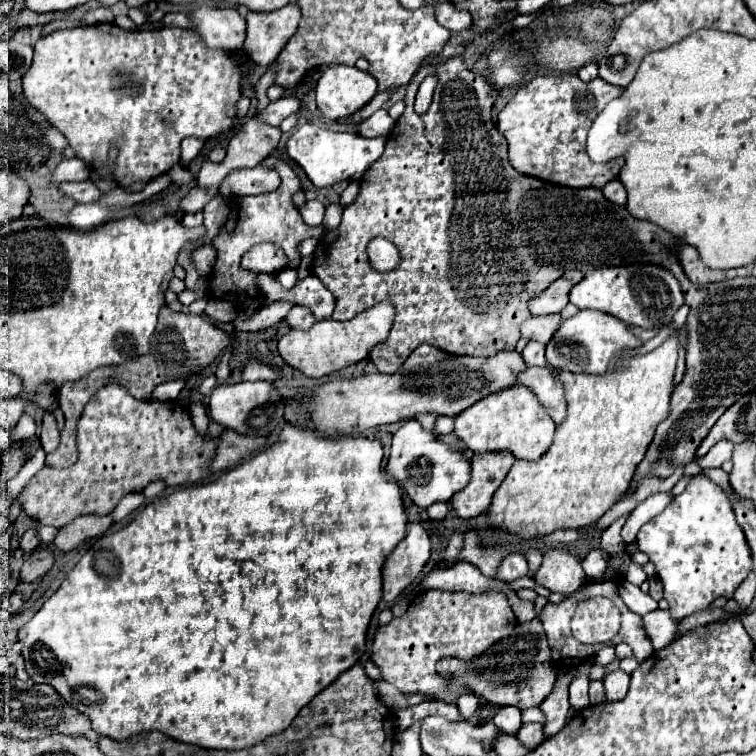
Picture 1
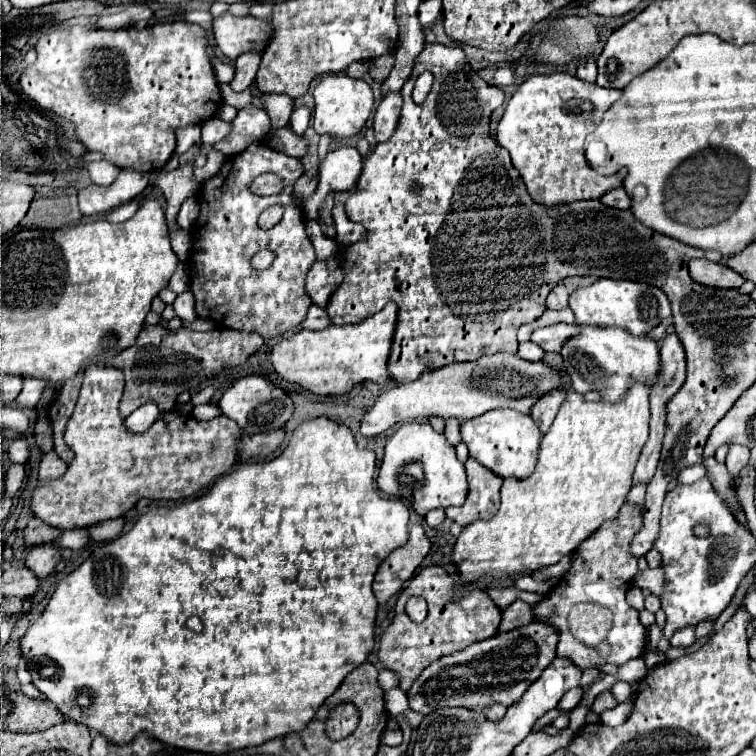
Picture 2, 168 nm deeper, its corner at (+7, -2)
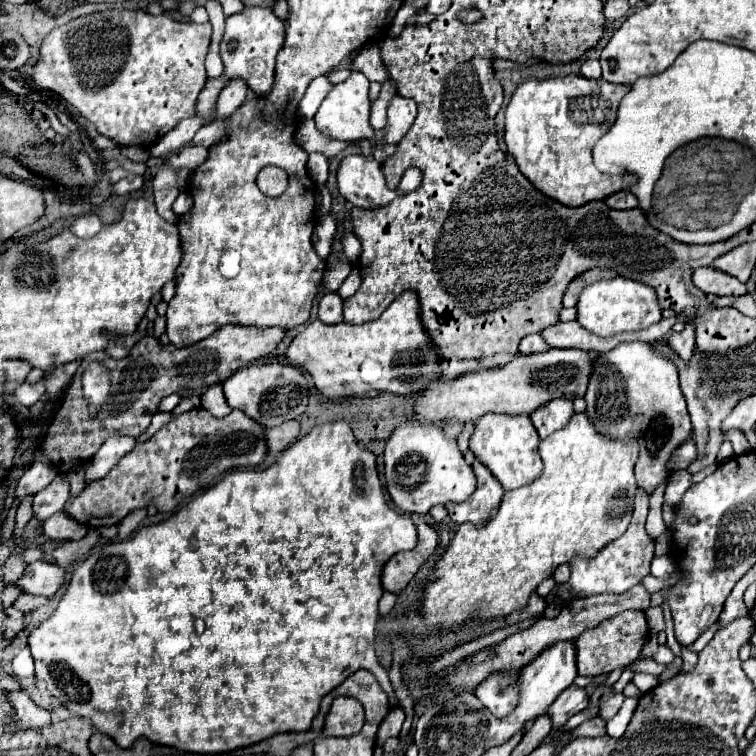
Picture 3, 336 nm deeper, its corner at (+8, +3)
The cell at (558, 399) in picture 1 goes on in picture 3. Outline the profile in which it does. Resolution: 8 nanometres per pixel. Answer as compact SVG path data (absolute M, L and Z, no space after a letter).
M557 398L545 404L543 408L537 408L531 414L531 422L543 440L553 432L561 430L571 420L571 414L573 414L573 402L567 398Z

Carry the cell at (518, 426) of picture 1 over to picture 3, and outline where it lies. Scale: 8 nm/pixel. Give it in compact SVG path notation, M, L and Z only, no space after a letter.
M483 416L475 426L469 448L477 456L477 460L491 470L491 474L501 482L505 490L527 486L543 472L539 456L539 434L535 432L535 426L531 424L529 416Z

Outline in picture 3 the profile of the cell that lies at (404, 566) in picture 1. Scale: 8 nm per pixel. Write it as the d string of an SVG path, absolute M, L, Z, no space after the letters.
M417 520L417 532L419 532L419 544L409 552L395 554L383 568L383 588L387 592L399 594L405 590L405 586L411 582L411 578L417 574L417 570L429 560L429 556L435 552L439 544L439 536L433 526L429 526L425 520Z

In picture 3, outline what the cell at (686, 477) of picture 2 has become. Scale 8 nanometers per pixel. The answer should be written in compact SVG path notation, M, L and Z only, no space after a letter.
M685 470L673 472L669 482L667 482L667 490L665 490L665 502L675 510L675 506L681 502L679 498L683 498L683 494L687 492L687 488L691 486L691 474Z

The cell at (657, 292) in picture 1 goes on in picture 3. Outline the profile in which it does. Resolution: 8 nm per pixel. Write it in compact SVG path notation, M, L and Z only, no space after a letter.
M617 276L613 280L599 280L581 292L577 304L577 322L597 336L615 336L625 330L645 330L661 320L661 306L651 286Z

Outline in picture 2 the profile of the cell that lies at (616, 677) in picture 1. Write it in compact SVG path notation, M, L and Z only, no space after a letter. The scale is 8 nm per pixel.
M616 681L610 691L612 691L612 695L614 695L614 699L618 703L624 703L632 695L632 685L626 683L626 681Z

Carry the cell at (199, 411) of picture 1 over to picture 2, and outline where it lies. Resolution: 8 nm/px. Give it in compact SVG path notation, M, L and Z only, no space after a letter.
M210 403L192 407L192 415L194 415L196 419L214 419L218 413L220 413L220 409L218 409L216 405L210 405Z

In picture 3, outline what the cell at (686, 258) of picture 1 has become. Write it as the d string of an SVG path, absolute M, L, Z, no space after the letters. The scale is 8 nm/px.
M697 268L693 272L693 284L705 292L715 296L745 296L747 286L735 280L733 276L727 276L725 272L719 272L715 268Z

